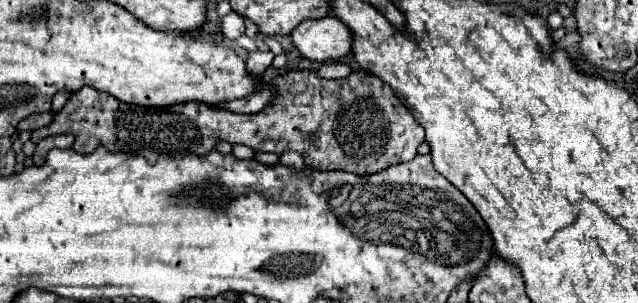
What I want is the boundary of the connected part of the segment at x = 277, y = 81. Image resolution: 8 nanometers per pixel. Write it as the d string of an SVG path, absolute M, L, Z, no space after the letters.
M292 70L274 78L274 86L278 90L276 100L258 114L234 114L200 102L174 104L166 108L144 108L136 104L124 104L114 96L108 96L108 92L102 92L100 98L100 92L86 86L74 92L74 96L66 102L66 106L54 114L52 124L34 130L32 140L34 144L38 144L46 136L72 132L76 136L74 150L78 152L92 152L94 148L104 146L108 152L144 156L148 162L156 162L160 156L186 156L186 154L204 156L210 150L214 150L218 142L224 140L230 144L244 144L256 152L284 154L296 150L304 156L308 168L320 172L342 170L360 176L374 174L388 166L412 160L418 154L418 146L424 142L424 128L416 124L412 112L400 102L400 98L396 98L392 88L374 74L352 72L348 78L322 80L314 70Z

